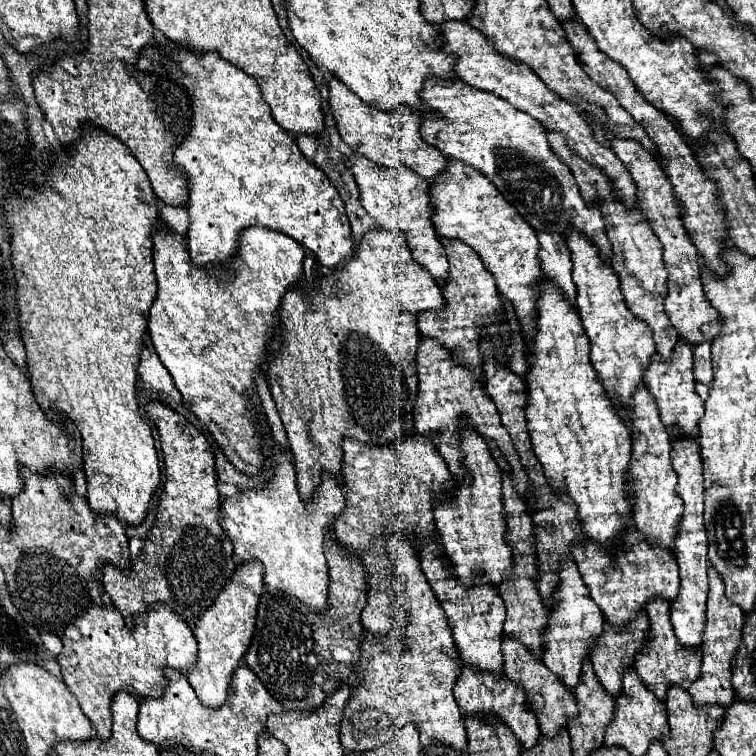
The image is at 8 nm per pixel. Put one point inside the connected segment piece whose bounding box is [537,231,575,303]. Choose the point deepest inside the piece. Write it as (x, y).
(554, 255)

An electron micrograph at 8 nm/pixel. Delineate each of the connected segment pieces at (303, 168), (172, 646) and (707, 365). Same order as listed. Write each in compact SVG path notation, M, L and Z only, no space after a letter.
M153 29L153 39L153 45L147 45L139 51L135 69L139 73L155 73L161 77L165 73L167 79L187 91L191 101L191 131L177 147L173 161L177 169L187 175L187 241L193 261L201 267L227 261L227 257L233 257L233 249L237 249L239 233L249 225L263 225L297 239L297 243L315 253L323 267L337 267L343 259L351 257L351 229L337 189L333 189L331 181L325 177L325 173L321 173L321 169L305 159L293 135L285 133L281 125L273 121L271 109L265 103L255 79L227 59L219 57L217 51L201 53L185 45L171 43L159 29Z
M99 603L99 605L91 605L85 611L85 615L77 617L77 621L73 621L73 625L67 625L63 629L63 635L61 635L63 651L57 655L61 675L65 679L65 685L77 697L81 711L93 723L97 737L101 737L101 739L109 737L109 733L111 733L111 723L113 723L111 697L117 691L127 691L139 701L143 697L161 697L163 689L167 685L163 667L175 667L183 673L187 673L193 667L193 663L197 661L197 641L193 637L193 631L189 629L189 625L181 617L177 617L177 613L173 613L173 609L165 603L157 603L151 607L153 607L151 611L143 611L143 613L135 615L133 627L127 627L123 623L121 613L115 609L115 605Z
M701 343L693 349L693 373L695 381L709 385L713 381L713 369L711 369L711 343Z

